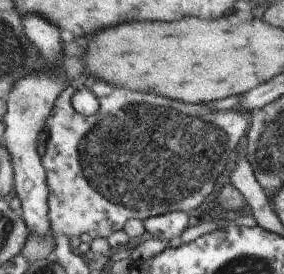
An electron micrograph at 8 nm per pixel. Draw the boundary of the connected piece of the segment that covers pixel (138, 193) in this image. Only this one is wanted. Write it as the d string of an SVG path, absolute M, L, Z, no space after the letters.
M99 82L93 88L100 98L101 110L85 116L77 112L74 105L77 89L71 84L59 97L48 120L49 134L45 138L47 152L44 163L48 170L50 215L56 235L89 234L92 238L109 238L111 234L125 230L132 220L146 221L155 215L179 210L192 213L217 190L219 178L241 148L241 138L251 134L254 126L254 122L247 118L247 111L213 112L203 104L183 104L157 94L115 88L105 82Z

